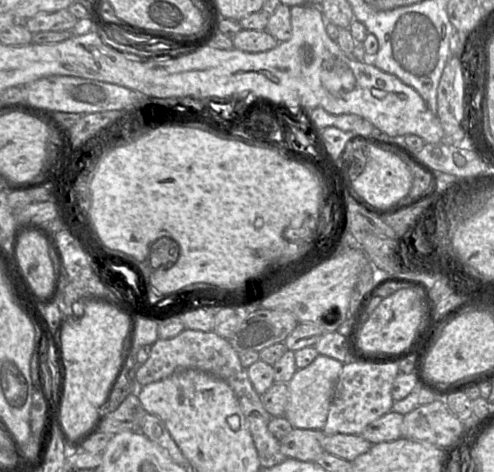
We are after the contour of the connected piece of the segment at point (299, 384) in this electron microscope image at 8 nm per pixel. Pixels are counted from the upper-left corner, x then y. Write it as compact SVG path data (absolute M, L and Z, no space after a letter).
M319 354L310 365L296 370L296 373L288 382L289 399L284 413L284 417L293 428L323 429L331 404L333 388L343 365L336 359Z

